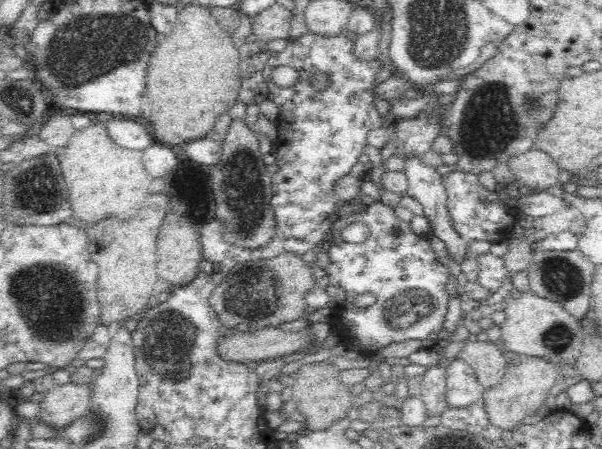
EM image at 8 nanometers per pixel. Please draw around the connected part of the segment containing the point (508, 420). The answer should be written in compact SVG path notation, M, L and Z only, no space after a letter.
M504 350L503 354L508 362L508 369L500 383L493 387L485 388L481 398L483 399L489 422L494 427L511 430L514 426L520 424L524 417L528 417L528 415L532 415L534 411L537 411L550 393L556 380L561 376L561 373L560 367L539 357L518 355L508 350Z

